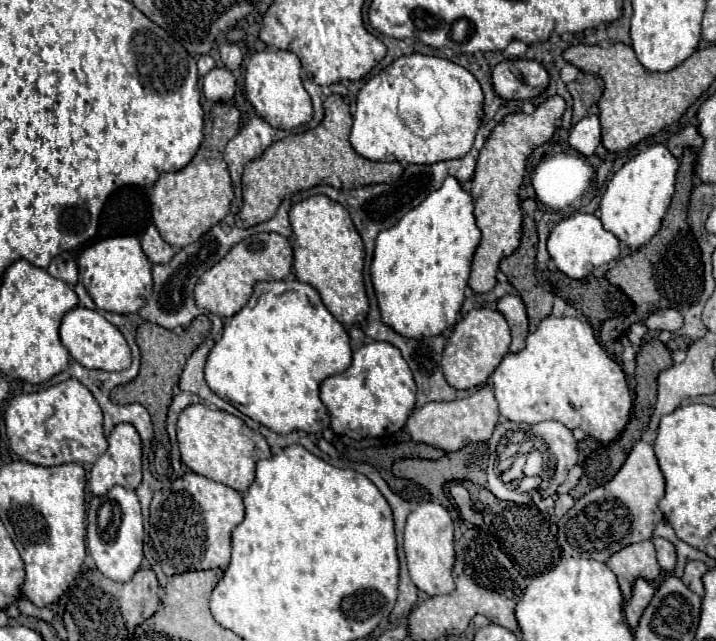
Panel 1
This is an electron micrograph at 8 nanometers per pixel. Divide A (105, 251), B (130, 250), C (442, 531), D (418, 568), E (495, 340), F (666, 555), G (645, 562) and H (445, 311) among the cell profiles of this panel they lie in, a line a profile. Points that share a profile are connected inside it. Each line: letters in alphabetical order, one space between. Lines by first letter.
A B
C D
E
F
G
H

